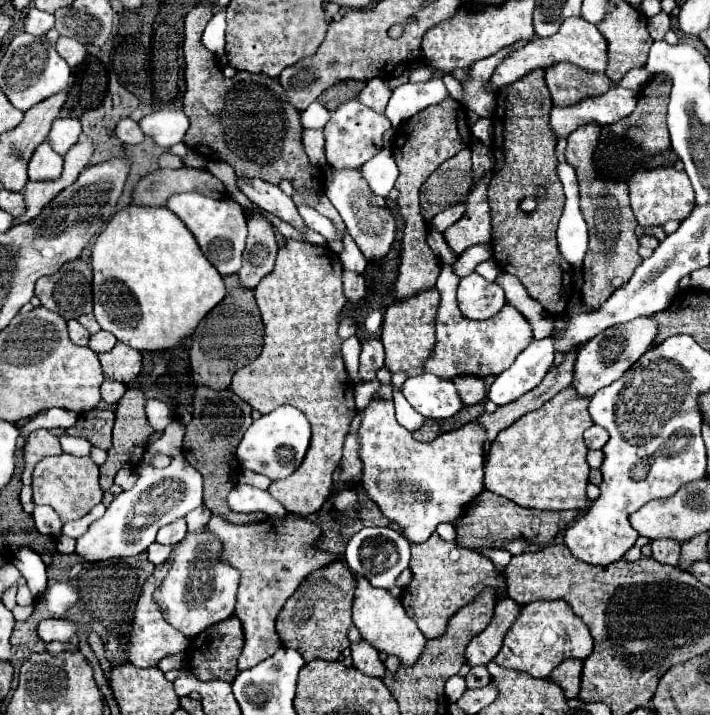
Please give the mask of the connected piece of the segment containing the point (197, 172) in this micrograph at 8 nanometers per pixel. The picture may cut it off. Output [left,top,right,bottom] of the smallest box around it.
[133,169,227,207]

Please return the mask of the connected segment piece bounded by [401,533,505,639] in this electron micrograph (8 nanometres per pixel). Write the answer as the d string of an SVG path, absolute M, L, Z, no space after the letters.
M431 533L427 541L411 543L409 569L413 573L413 581L405 587L401 595L401 603L407 615L417 623L417 627L427 639L435 639L443 635L447 627L447 619L459 607L473 601L483 587L493 587L497 599L505 597L505 581L497 583L499 571L493 567L493 563L487 557L469 551L453 541L445 541L439 537L439 533Z

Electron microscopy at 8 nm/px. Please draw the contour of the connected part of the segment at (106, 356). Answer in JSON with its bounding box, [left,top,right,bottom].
[99,343,141,383]

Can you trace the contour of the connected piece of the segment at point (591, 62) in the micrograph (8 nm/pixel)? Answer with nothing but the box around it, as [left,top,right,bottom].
[491,17,607,91]

